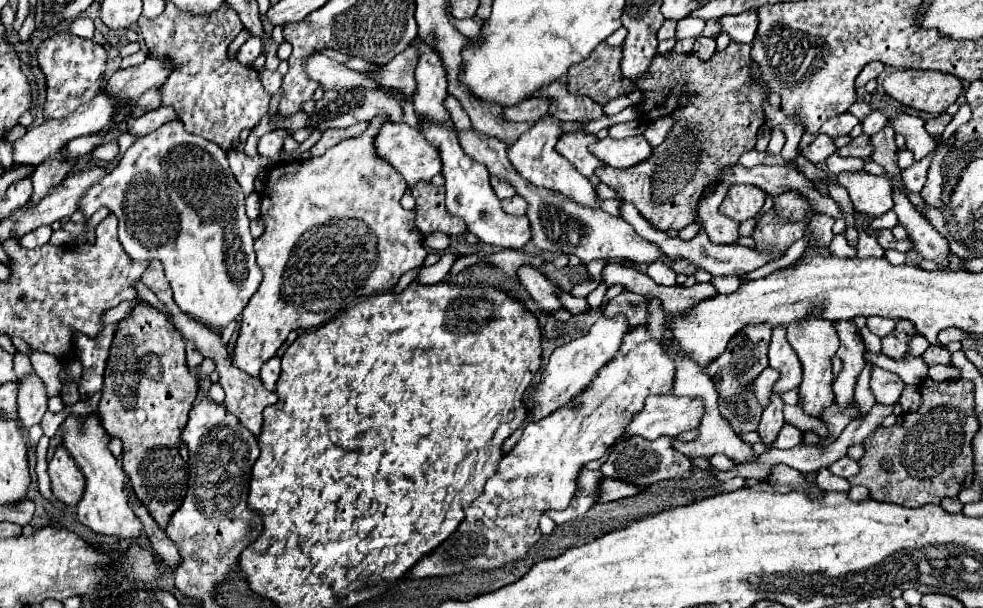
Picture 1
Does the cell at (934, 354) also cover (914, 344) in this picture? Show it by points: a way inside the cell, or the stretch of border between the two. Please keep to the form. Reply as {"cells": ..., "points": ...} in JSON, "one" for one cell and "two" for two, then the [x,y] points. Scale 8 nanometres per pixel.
{"cells":"two","points":[[921,356],[927,350],[927,347],[929,347],[930,344]]}

